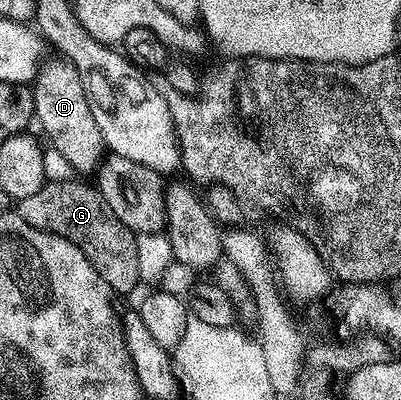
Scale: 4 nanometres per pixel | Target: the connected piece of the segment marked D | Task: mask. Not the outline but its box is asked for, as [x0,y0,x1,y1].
[31,60,107,173]

